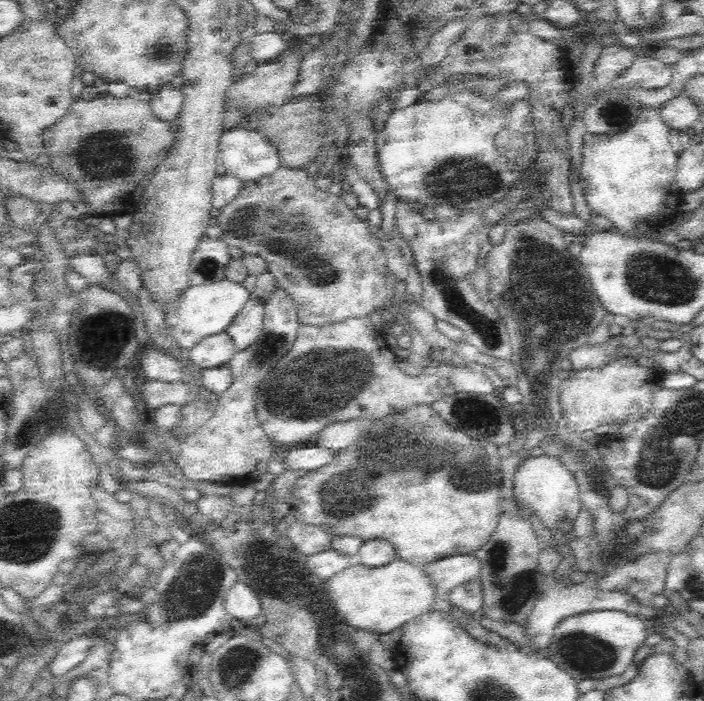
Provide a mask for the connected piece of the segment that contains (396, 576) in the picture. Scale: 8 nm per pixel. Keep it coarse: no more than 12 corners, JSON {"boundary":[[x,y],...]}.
{"boundary":[[354,562],[326,580],[348,626],[398,634],[440,598],[418,566]]}

